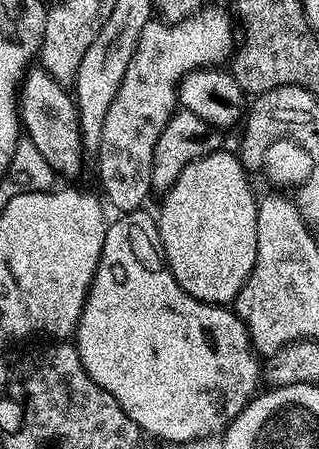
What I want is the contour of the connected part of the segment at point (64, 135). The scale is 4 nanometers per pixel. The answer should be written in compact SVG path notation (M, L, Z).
M34 65L27 70L20 88L20 127L24 132L25 138L32 141L32 145L36 145L36 149L40 149L40 153L44 153L44 161L48 161L48 165L59 176L62 175L78 175L82 171L82 159L84 160L84 152L82 150L82 138L78 132L78 105L74 102L74 96L63 84L57 83L54 78L47 73L40 65Z

